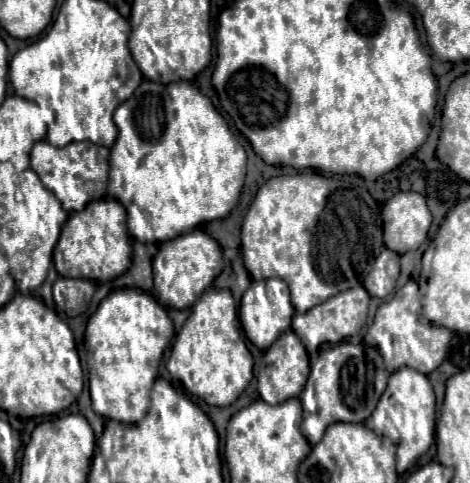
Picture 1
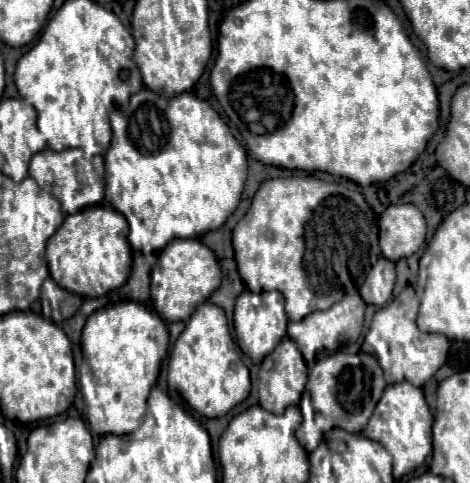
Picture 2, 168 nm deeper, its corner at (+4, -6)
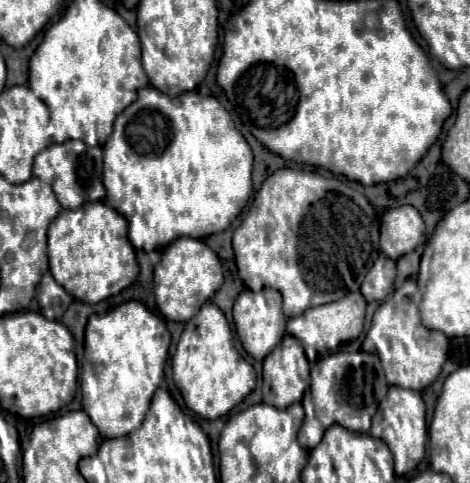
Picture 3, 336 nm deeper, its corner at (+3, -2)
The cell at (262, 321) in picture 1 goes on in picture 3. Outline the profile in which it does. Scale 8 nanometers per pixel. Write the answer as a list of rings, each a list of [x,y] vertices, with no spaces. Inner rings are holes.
[[[264,288],[257,293],[245,289],[233,305],[233,321],[235,321],[235,331],[237,331],[237,337],[243,345],[243,349],[255,361],[263,361],[269,355],[269,351],[273,351],[273,347],[277,343],[281,343],[281,339],[285,335],[287,319],[281,311],[281,294],[271,288]]]

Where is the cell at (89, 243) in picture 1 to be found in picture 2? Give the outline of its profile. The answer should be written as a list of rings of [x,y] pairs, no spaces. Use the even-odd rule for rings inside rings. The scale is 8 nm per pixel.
[[[102,205],[88,207],[80,213],[66,215],[62,227],[48,239],[46,261],[50,277],[64,289],[80,297],[100,297],[126,283],[132,265],[128,245],[128,221],[114,209]]]

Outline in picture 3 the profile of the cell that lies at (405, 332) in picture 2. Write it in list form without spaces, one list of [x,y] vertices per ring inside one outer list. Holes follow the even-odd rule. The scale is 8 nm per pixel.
[[[407,281],[393,293],[391,299],[379,305],[374,313],[371,329],[367,331],[367,337],[363,341],[362,350],[375,353],[380,358],[390,386],[423,391],[439,377],[441,367],[448,359],[449,339],[441,331],[431,331],[423,327],[413,297],[417,297],[417,285],[413,281]]]

